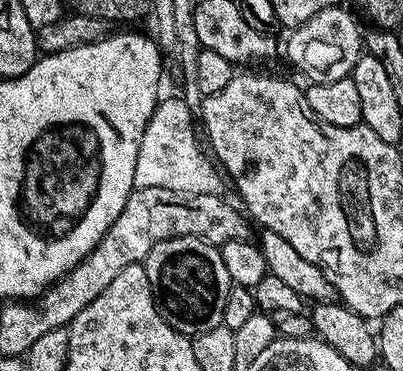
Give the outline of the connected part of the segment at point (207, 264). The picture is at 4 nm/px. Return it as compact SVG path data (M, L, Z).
M173 237L153 245L147 258L142 262L145 273L149 273L151 287L155 291L156 300L167 317L167 324L177 333L194 337L201 333L209 333L209 329L223 326L225 317L225 301L229 301L229 293L233 286L229 272L225 269L225 261L221 261L219 247L214 243L206 243L197 237Z

